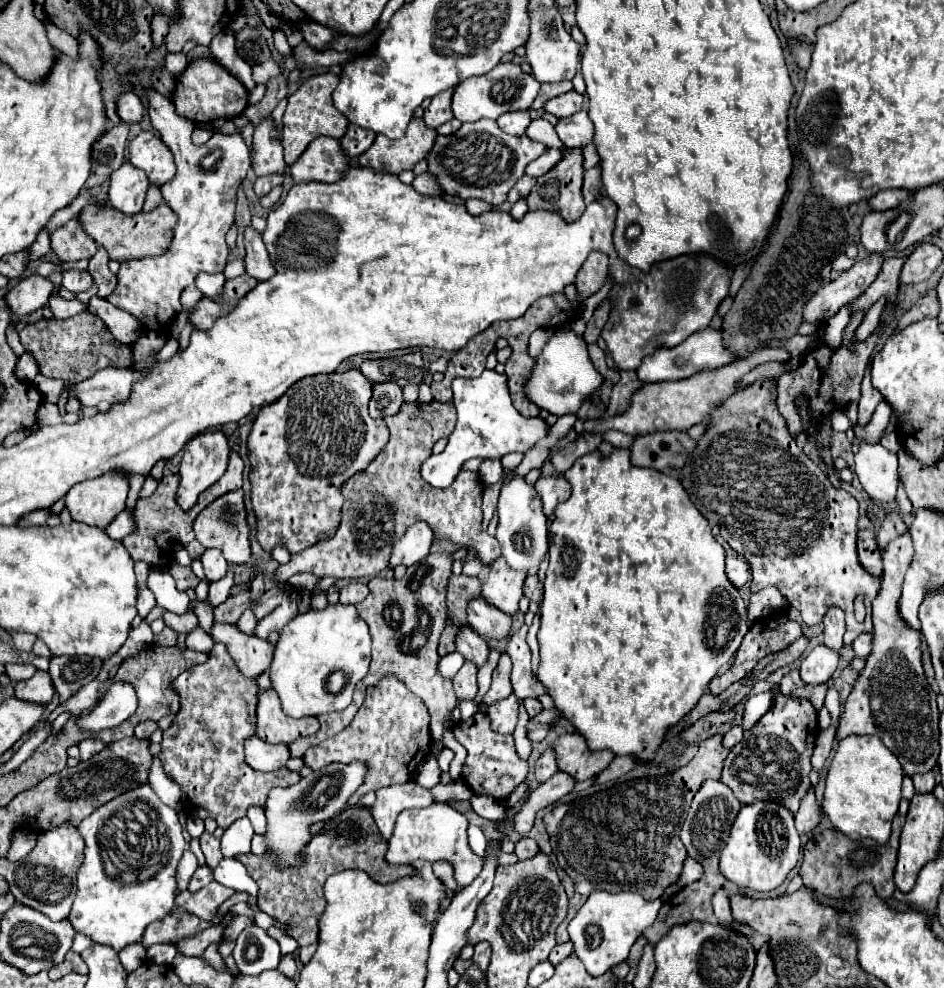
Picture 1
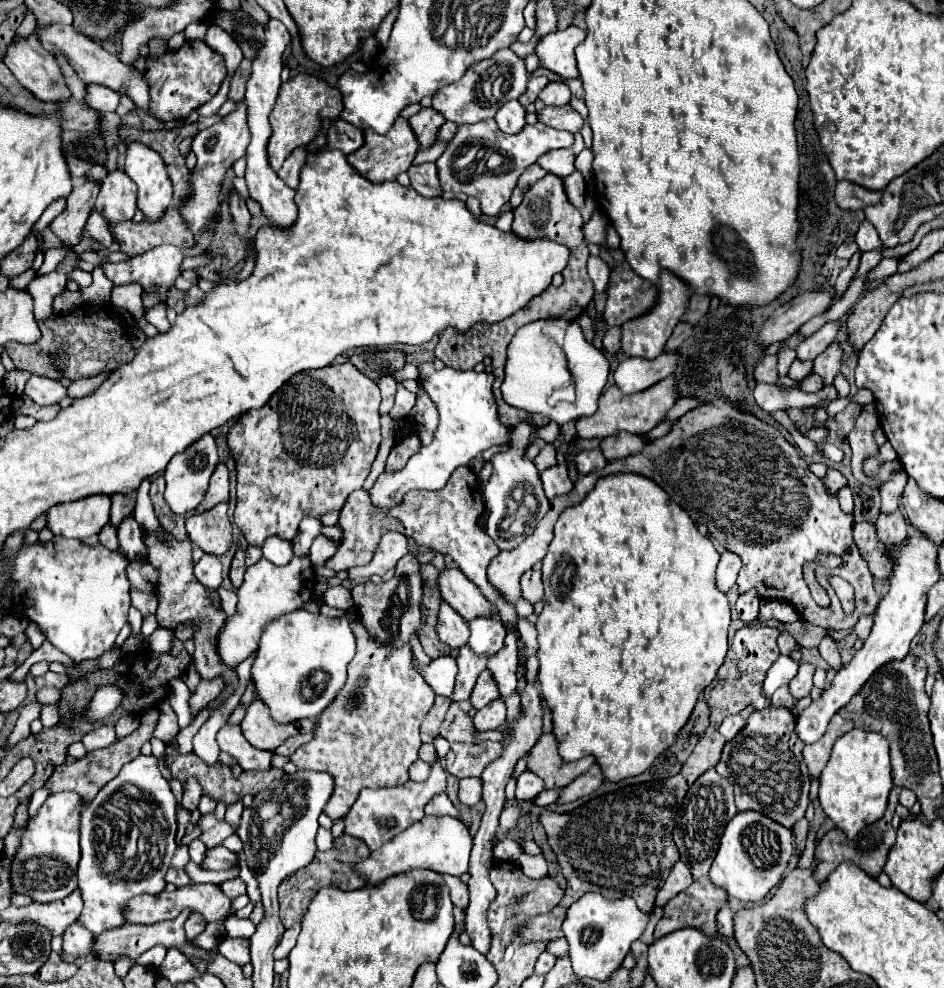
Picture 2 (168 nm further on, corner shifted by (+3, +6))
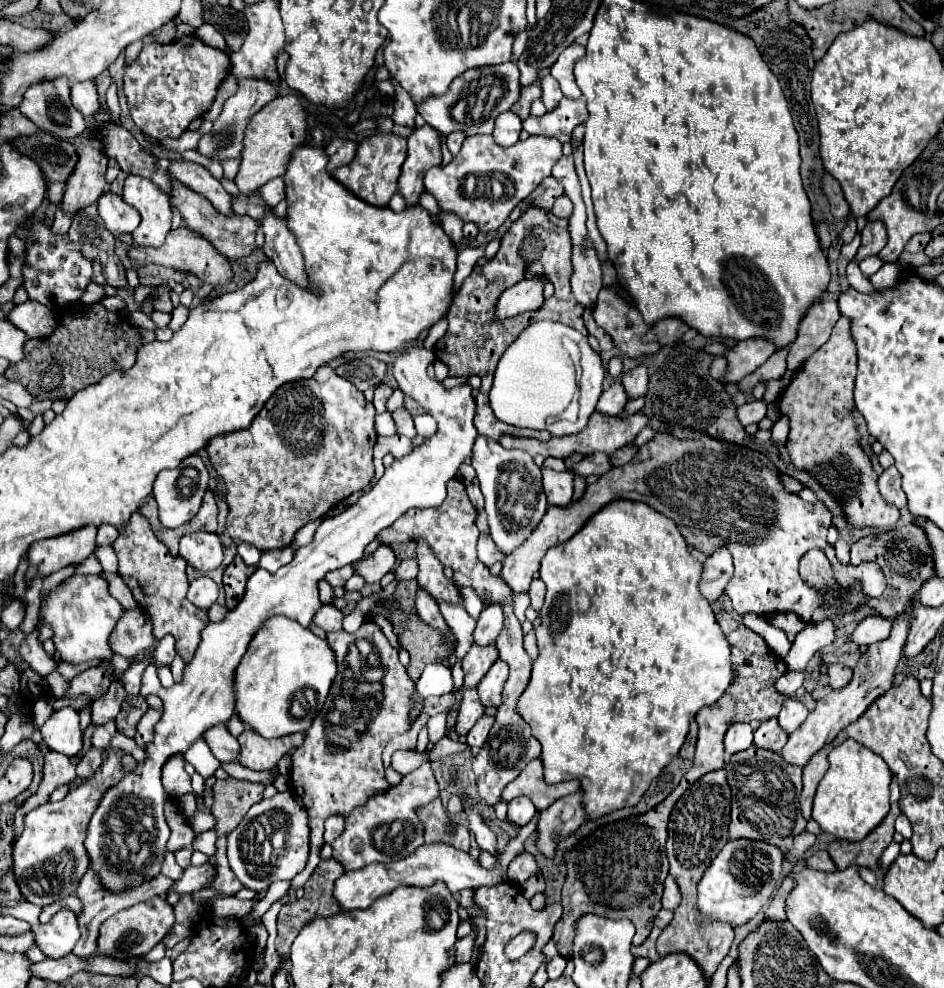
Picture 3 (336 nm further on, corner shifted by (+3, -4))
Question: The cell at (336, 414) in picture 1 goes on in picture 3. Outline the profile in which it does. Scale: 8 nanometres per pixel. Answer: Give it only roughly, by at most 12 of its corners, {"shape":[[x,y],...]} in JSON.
{"shape":[[323,366],[207,446],[227,534],[285,548],[373,474],[375,406]]}

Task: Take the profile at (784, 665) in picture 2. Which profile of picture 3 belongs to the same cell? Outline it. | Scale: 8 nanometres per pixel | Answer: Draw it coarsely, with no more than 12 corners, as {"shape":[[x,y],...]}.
{"shape":[[787,672],[775,680],[775,690],[793,696],[803,684],[801,672]]}

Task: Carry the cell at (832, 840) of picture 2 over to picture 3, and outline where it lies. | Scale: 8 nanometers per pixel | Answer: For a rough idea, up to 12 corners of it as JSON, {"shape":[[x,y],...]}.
{"shape":[[897,778],[891,810],[861,842],[835,840],[827,852],[837,870],[859,866],[879,872],[881,854],[895,834]]}

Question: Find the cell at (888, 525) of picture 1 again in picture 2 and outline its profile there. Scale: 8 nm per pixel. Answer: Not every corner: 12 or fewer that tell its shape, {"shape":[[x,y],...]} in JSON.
{"shape":[[903,470],[893,472],[881,484],[881,510],[897,510],[909,476]]}

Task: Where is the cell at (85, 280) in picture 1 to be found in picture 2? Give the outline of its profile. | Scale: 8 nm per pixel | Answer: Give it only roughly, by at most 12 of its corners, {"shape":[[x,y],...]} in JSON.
{"shape":[[57,270],[35,276],[25,290],[33,296],[37,322],[53,316],[53,298],[67,276]]}

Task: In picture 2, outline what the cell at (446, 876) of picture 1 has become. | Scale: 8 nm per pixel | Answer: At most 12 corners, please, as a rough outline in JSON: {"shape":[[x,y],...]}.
{"shape":[[443,876],[451,890],[451,902],[467,908],[467,884],[459,878]]}

